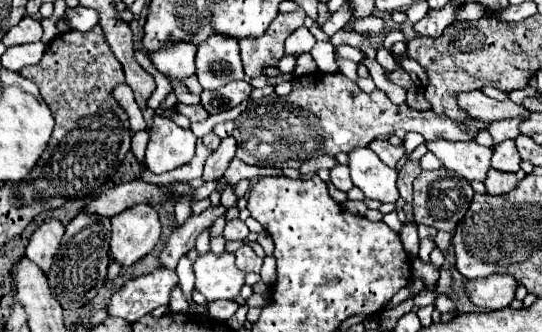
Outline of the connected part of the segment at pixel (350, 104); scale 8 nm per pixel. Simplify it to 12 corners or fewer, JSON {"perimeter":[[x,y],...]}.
{"perimeter":[[342,73],[294,77],[248,101],[236,157],[294,167],[396,129],[474,139],[466,119],[394,105]]}

